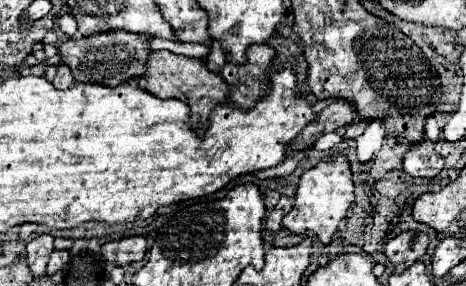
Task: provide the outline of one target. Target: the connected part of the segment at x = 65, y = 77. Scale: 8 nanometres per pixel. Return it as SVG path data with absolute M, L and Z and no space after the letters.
M59 65L59 67L57 67L57 75L55 75L55 79L53 79L55 89L67 89L67 87L71 87L73 83L75 83L75 81L73 81L73 75L71 75L69 67L67 67L67 65Z

